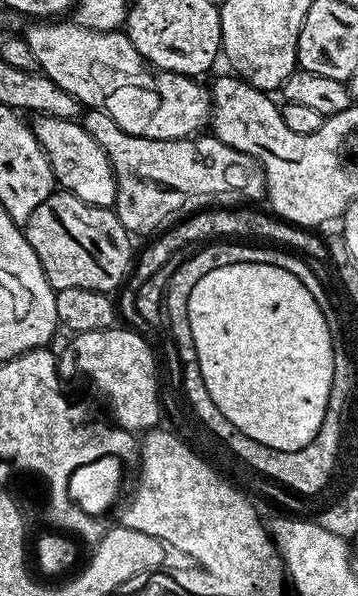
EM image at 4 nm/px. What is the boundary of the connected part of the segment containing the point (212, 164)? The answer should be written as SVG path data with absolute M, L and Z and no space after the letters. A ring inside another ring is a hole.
M86 109L85 115L88 135L104 147L114 168L116 199L112 208L131 235L153 234L161 230L175 216L173 213L193 197L235 193L238 197L247 197L250 203L258 203L266 197L266 176L258 162L228 147L228 143L220 143L216 136L195 135L179 141L148 139L128 135L128 131L120 128L112 115L104 115L104 111L99 109Z

